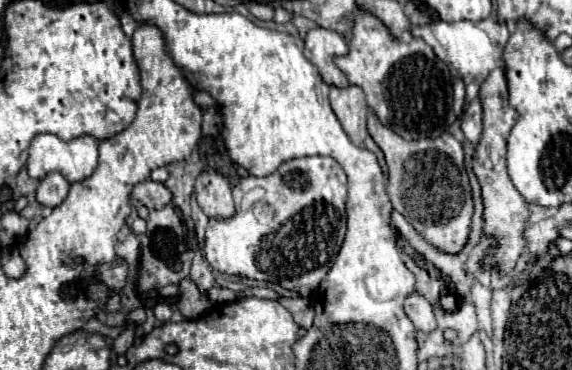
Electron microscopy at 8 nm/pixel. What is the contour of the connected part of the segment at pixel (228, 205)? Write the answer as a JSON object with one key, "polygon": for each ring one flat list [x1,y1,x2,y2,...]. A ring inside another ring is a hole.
{"polygon":[[206,171,198,177,196,199,208,217,234,217,234,199,230,183,216,171]]}

